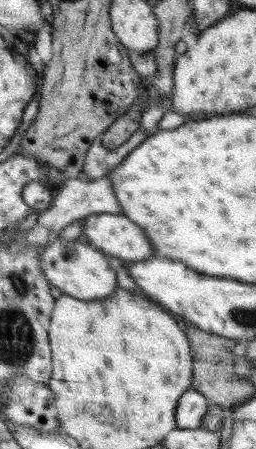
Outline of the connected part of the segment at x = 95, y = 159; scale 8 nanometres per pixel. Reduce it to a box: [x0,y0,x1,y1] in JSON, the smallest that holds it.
[82,129,145,180]

